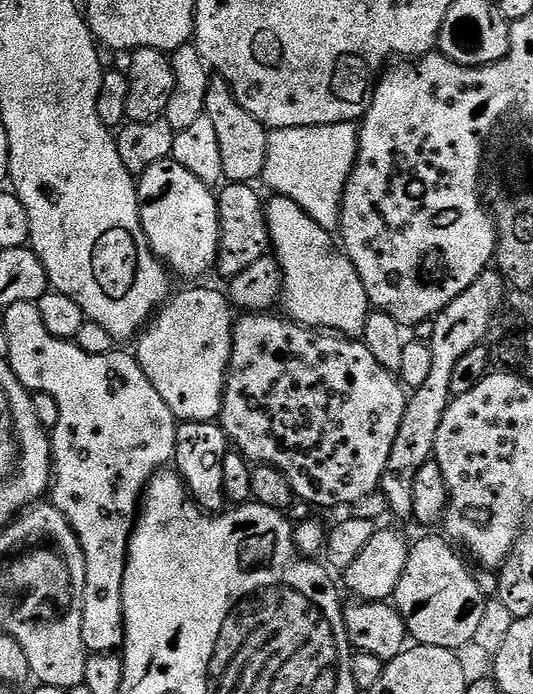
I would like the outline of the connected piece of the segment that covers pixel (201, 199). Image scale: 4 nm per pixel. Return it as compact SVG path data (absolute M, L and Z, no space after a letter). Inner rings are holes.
M170 158L154 162L150 170L139 173L136 193L140 203L140 225L148 245L169 273L177 277L211 273L220 245L217 193L209 185L198 182L186 166L178 166L178 162Z

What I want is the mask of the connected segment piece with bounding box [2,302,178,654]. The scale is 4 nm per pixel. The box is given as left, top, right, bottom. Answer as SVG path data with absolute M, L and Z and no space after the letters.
M14 302L14 306L3 309L2 321L6 328L7 345L9 352L7 354L7 362L12 367L12 372L20 379L22 386L29 392L41 392L42 394L50 394L50 398L54 398L54 402L58 402L58 422L50 429L50 439L52 441L52 482L50 485L50 503L61 512L66 518L66 522L70 522L70 526L74 530L74 534L78 538L78 542L82 546L82 554L86 558L86 586L84 587L84 605L82 606L82 642L89 653L92 654L112 654L123 645L124 642L124 607L122 606L122 582L126 574L126 562L128 561L128 544L132 540L132 530L136 526L136 518L138 509L142 503L144 489L147 488L149 480L161 471L165 466L173 463L175 454L176 427L178 421L176 415L170 410L170 406L166 406L166 402L162 402L162 398L158 395L158 390L154 390L154 386L150 386L150 378L146 378L146 374L142 374L142 366L138 366L135 355L118 350L111 350L104 356L95 356L88 354L79 346L70 340L59 340L54 338L54 334L50 334L50 330L46 330L46 326L42 323L42 314L36 304L30 302Z

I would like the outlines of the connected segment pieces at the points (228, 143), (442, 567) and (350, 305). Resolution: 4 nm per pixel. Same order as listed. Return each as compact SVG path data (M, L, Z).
M219 78L209 79L204 115L210 118L210 123L213 124L214 130L218 134L218 146L222 149L222 170L225 181L234 184L259 181L264 175L269 129L258 123L236 101L230 86Z
M440 534L424 536L417 544L413 543L409 547L406 570L402 570L402 578L396 587L394 607L402 614L409 637L416 644L457 650L470 642L477 633L486 603L486 595L484 596L483 590L480 589L479 582L472 577L471 570L464 565L463 559L465 560L465 557Z
M273 195L271 199L264 213L270 248L280 264L283 315L301 326L359 337L366 326L370 305L354 262L350 262L337 237L329 229L318 226L302 206L285 196Z

